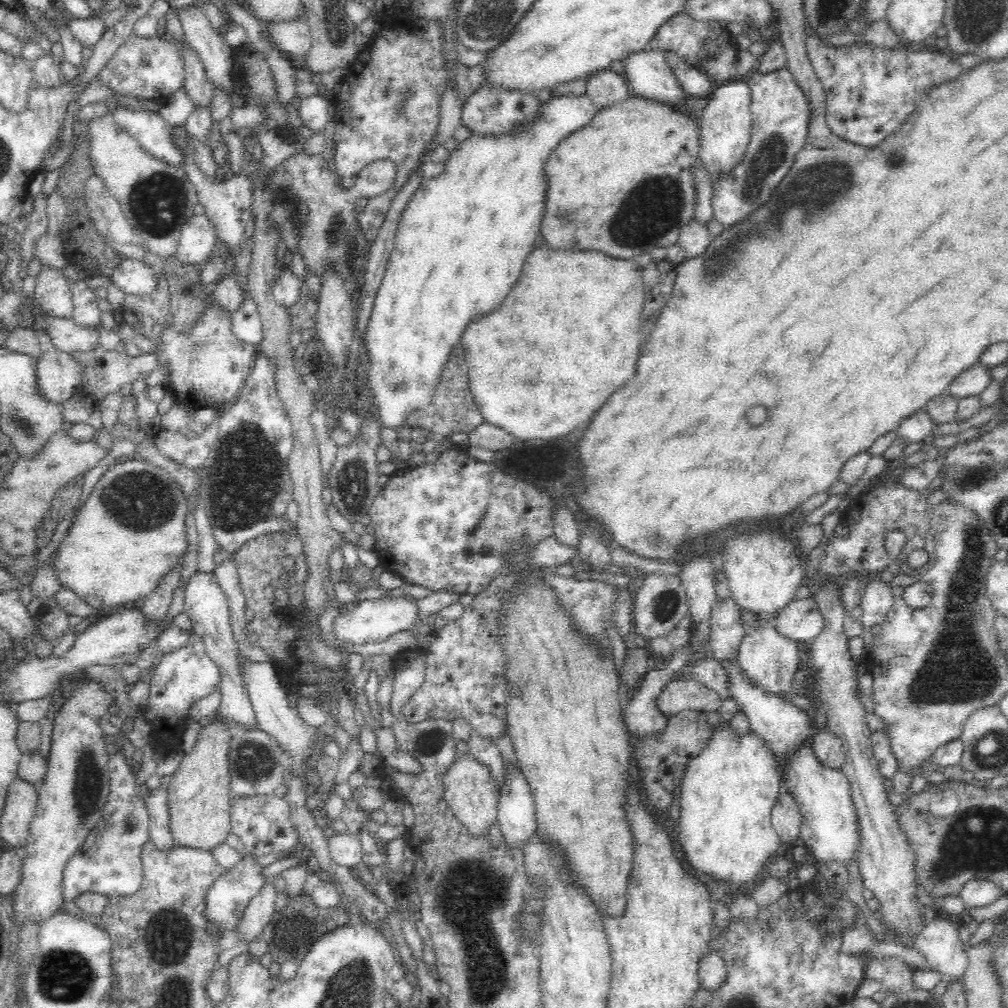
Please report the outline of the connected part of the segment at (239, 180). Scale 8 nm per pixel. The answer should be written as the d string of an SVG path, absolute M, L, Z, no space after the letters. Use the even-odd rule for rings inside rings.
M174 139L176 145L182 147L182 151L186 153L186 166L184 170L188 173L188 178L198 191L198 200L205 208L205 213L210 217L210 221L214 225L217 233L217 242L215 250L229 250L230 257L239 256L238 251L241 246L241 240L245 232L246 224L250 222L251 202L252 202L252 179L244 173L238 173L231 179L223 179L221 182L214 181L214 178L206 175L194 161L194 150L188 145L185 139Z

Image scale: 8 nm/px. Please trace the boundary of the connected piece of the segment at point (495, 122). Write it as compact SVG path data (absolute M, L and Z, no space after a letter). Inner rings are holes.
M484 83L461 108L461 124L472 134L501 133L509 129L516 121L529 119L538 110L540 100L535 94L514 89L514 87L494 87Z

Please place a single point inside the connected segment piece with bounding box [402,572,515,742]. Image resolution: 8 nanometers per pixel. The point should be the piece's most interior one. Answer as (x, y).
(464, 664)

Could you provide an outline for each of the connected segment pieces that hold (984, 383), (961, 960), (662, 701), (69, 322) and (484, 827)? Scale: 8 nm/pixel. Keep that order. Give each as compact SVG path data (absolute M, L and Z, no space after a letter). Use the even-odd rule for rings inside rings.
M979 360L974 366L966 368L964 372L960 372L947 387L947 392L955 399L962 397L969 397L970 395L980 395L991 384L992 370L990 367L984 366Z
M944 914L938 915L914 936L914 942L912 943L915 951L926 958L928 966L940 974L946 975L948 982L963 982L968 968L967 947L958 937L958 926L960 924L959 919Z
M690 678L670 681L658 696L658 707L666 716L682 710L718 713L722 702L718 691Z
M50 315L48 316L48 320L44 322L43 327L52 335L54 346L62 349L62 351L68 352L68 354L72 351L87 351L92 345L100 342L100 333L98 331L100 325L97 325L95 328L82 327L72 319L55 318Z
M456 754L452 766L448 766L443 776L443 794L448 806L456 818L460 819L470 833L474 835L488 834L490 826L497 820L497 782L493 780L490 765L486 765L471 754Z

